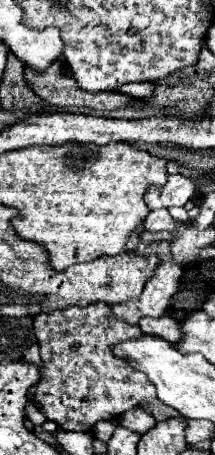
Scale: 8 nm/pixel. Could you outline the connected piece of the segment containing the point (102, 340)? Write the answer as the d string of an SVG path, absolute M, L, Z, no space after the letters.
M92 304L86 308L72 306L38 314L34 318L34 330L44 360L42 380L38 382L34 402L42 414L48 420L58 422L60 428L92 432L98 420L114 420L136 406L150 408L158 422L176 416L176 410L156 400L154 388L142 372L128 368L124 360L108 352L108 344L126 340L128 336L140 336L142 332L138 326L130 326L112 316L108 304Z

